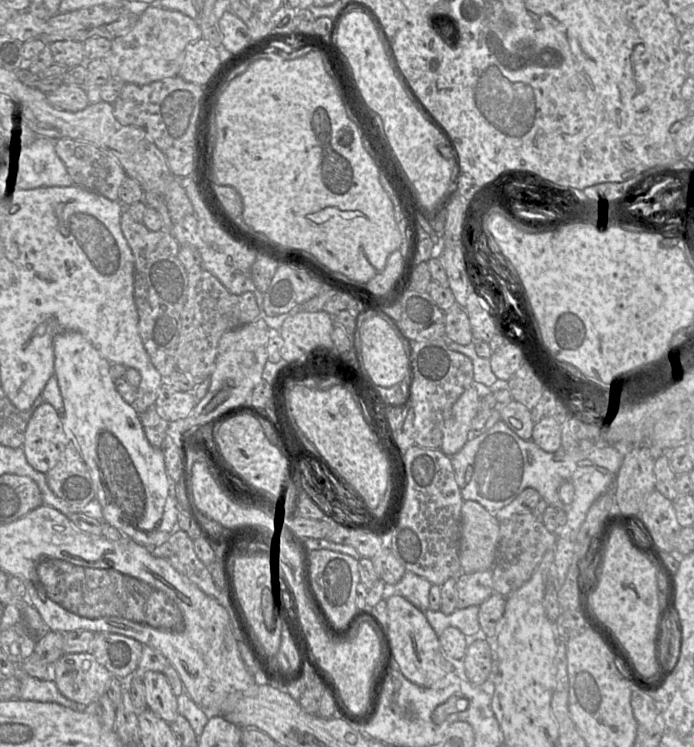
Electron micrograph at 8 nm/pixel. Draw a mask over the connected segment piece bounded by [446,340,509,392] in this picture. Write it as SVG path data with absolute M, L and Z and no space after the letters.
M446 340L446 344L450 349L462 353L471 359L473 363L474 382L490 387L491 392L499 389L508 389L508 381L500 380L496 377L491 369L490 359L480 357L476 353L473 342L468 345L461 345L451 340Z

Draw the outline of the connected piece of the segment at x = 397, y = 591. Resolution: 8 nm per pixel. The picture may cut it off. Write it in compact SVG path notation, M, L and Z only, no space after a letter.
M406 571L395 585L386 585L384 599L392 595L401 595L422 612L429 609L429 592L432 583L411 571Z

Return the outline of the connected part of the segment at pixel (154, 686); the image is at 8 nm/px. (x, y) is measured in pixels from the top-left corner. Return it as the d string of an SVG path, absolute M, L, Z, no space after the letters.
M148 671L143 674L147 708L168 724L176 720L177 696L173 693L167 677L162 672Z

